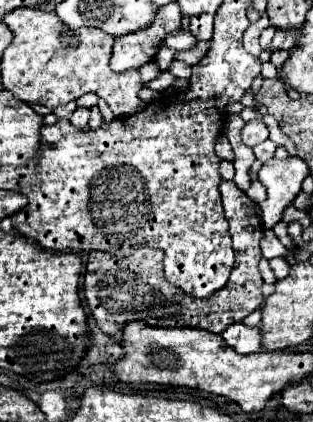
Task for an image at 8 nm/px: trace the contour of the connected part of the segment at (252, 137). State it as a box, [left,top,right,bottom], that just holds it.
[242,120,268,148]

